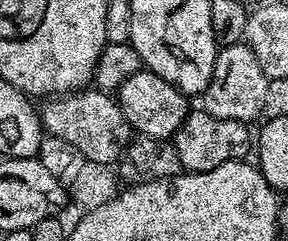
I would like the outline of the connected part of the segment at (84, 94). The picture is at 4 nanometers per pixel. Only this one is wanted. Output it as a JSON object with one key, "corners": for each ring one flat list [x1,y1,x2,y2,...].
{"corners":[[96,88,51,97,41,103,40,115,49,135,72,144,83,156,97,163,114,163,119,155,123,155,132,138,131,128,122,114,119,101]]}

